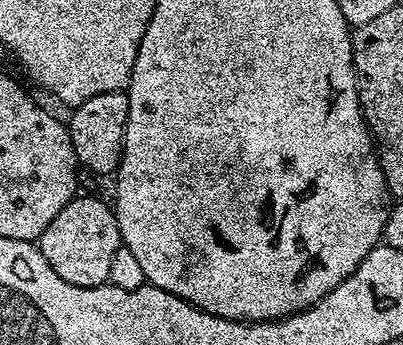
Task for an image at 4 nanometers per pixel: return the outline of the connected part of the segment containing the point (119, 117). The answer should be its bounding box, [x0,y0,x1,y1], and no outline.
[67,91,129,177]

